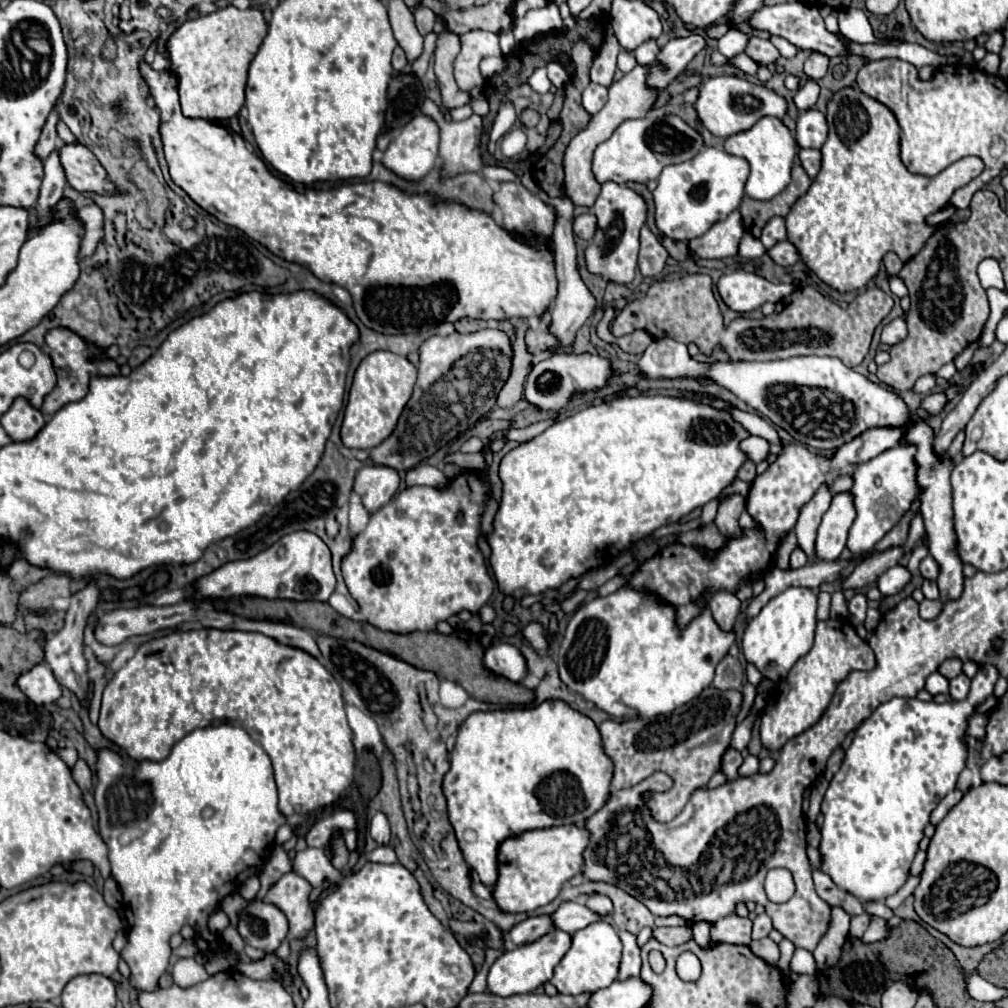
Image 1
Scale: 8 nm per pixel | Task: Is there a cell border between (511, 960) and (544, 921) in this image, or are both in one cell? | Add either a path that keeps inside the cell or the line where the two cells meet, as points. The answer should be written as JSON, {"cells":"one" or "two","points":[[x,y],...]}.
{"cells":"two","points":[[512,947],[534,943],[534,941],[538,941],[538,939],[554,932],[556,929]]}

